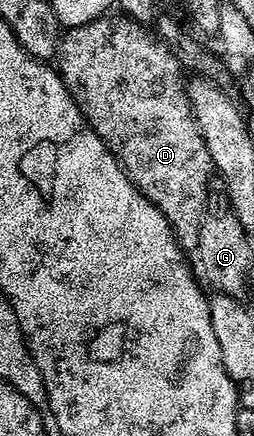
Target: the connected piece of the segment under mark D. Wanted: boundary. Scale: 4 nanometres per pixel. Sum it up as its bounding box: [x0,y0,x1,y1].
[58,16,214,252]

